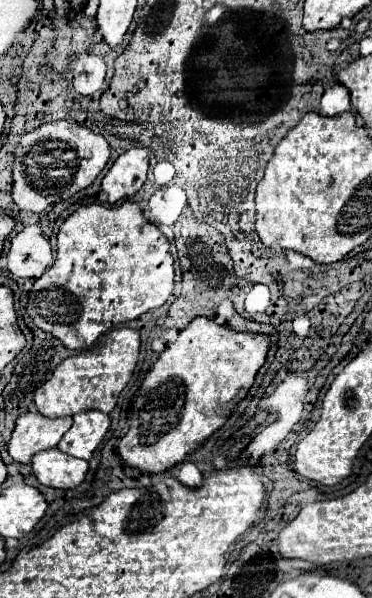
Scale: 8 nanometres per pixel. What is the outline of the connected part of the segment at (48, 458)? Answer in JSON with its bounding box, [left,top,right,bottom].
[31,449,89,489]

